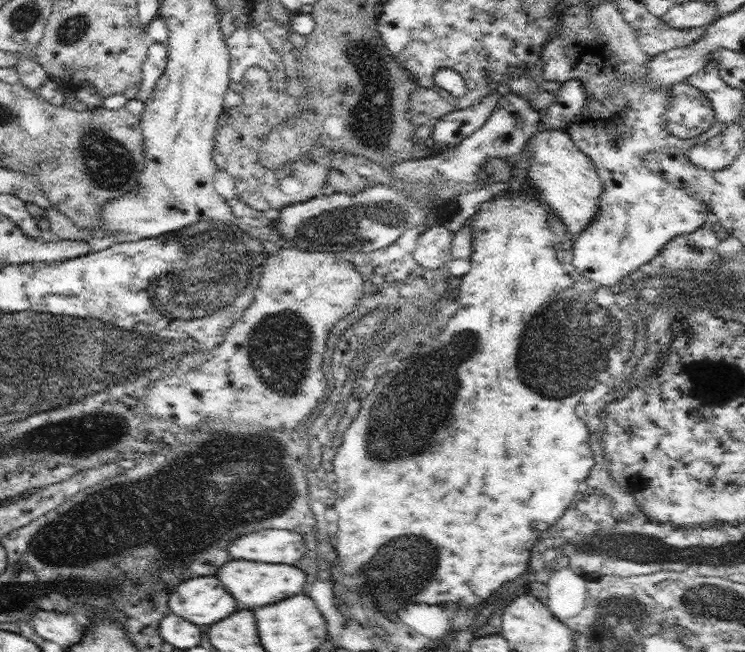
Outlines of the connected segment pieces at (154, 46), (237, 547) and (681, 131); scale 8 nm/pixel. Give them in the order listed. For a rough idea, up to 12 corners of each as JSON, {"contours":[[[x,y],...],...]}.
{"contours":[[[149,42],[138,100],[146,103],[167,66],[167,45]],[[254,530],[230,542],[232,560],[298,564],[304,539]],[[687,82],[675,83],[668,131],[701,136],[715,117],[710,99]]]}

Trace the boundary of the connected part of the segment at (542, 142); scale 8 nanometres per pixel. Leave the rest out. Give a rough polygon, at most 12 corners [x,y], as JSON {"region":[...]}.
{"region":[[564,129],[529,140],[528,185],[573,236],[603,195]]}

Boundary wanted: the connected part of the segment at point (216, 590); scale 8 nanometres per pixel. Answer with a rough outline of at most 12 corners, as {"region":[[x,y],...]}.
{"region":[[214,576],[182,582],[170,610],[210,626],[236,612]]}

